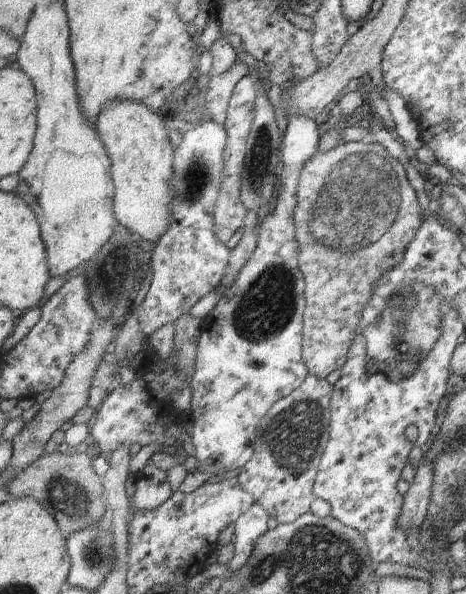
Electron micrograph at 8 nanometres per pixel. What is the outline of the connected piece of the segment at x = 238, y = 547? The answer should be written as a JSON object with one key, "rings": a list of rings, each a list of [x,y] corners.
{"rings":[[[259,503],[235,523],[235,554],[227,564],[230,572],[238,572],[256,550],[256,545],[269,530],[270,513]]]}

